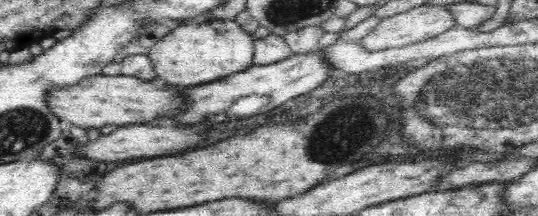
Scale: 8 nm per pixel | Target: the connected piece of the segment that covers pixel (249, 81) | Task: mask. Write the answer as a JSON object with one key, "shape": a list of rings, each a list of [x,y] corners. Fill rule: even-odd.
{"shape":[[[322,47],[305,54],[294,54],[284,61],[269,63],[266,65],[253,64],[244,71],[220,79],[192,86],[192,89],[184,89],[184,95],[192,101],[192,107],[180,115],[180,125],[194,125],[194,123],[220,123],[224,119],[234,119],[242,115],[250,116],[250,107],[256,109],[256,113],[266,113],[278,105],[286,103],[288,99],[310,93],[316,87],[320,87],[324,81],[333,76],[332,66],[328,64],[326,56],[322,54]],[[250,97],[268,97],[270,103],[256,107],[250,103]]]}

